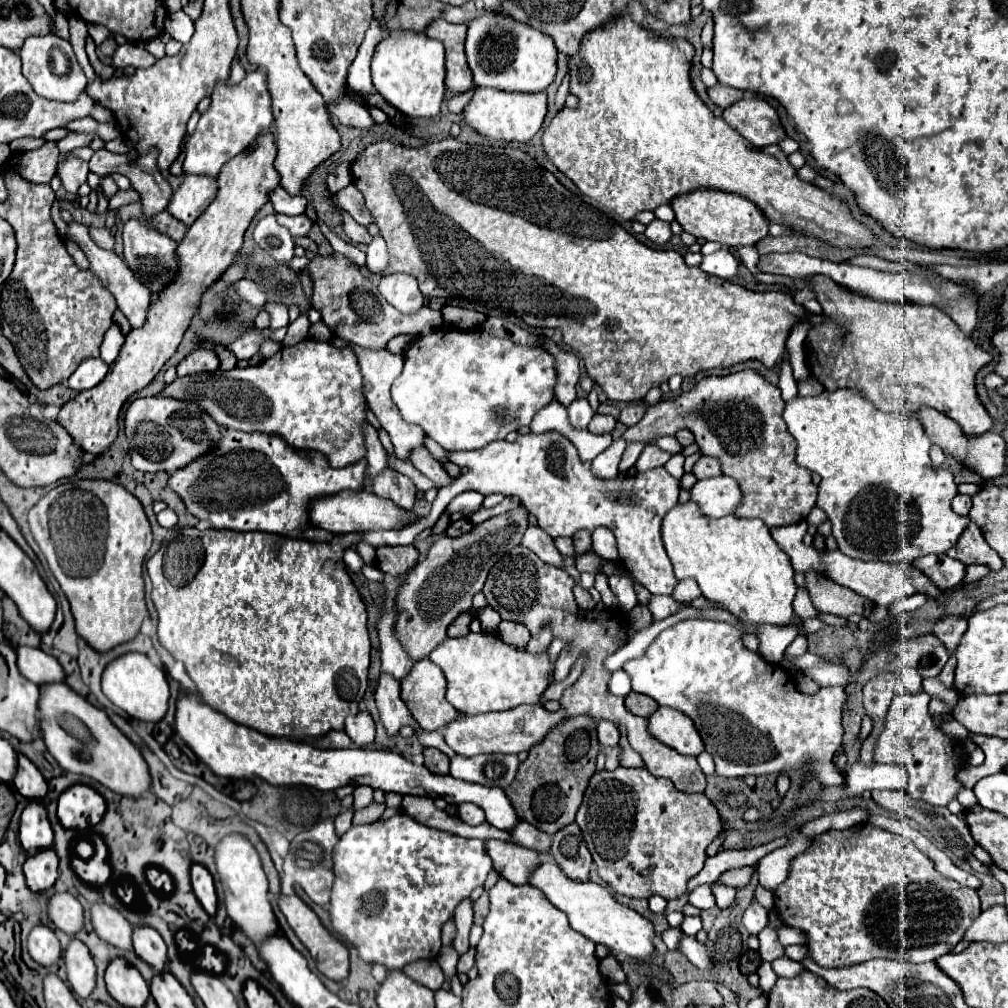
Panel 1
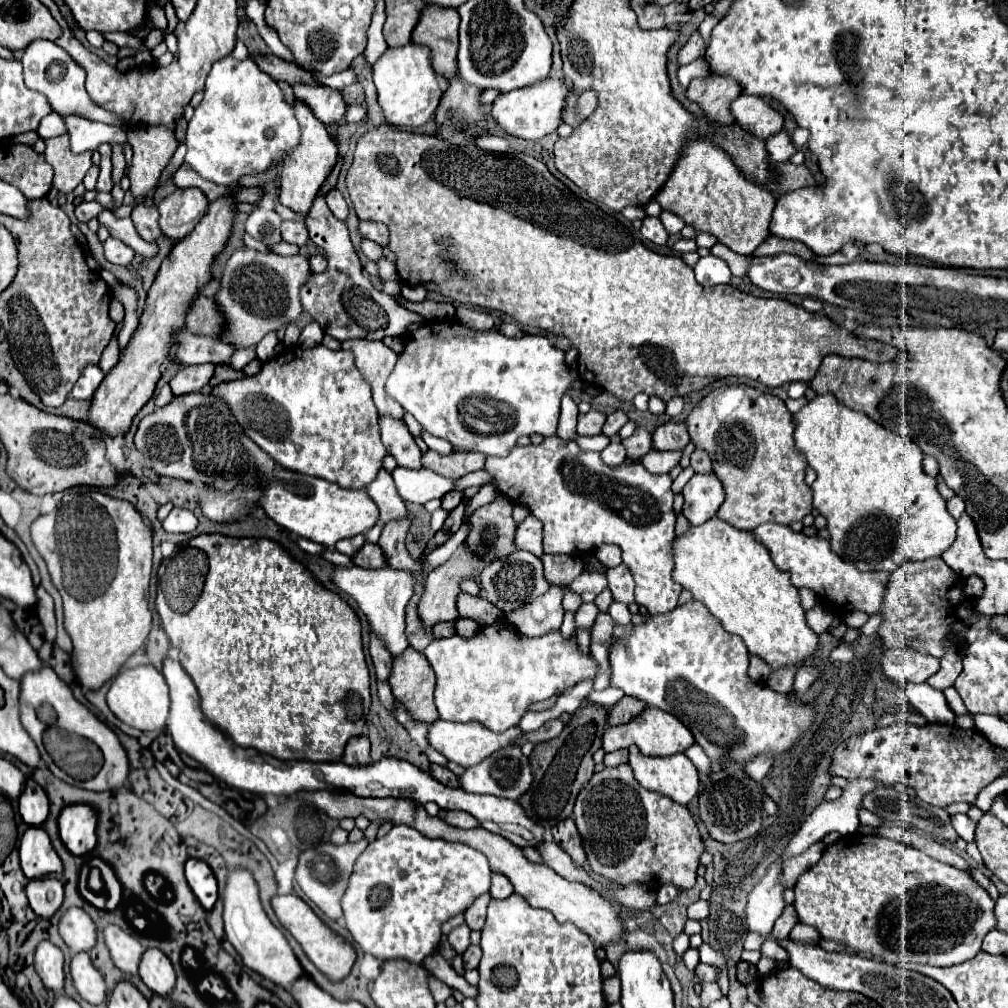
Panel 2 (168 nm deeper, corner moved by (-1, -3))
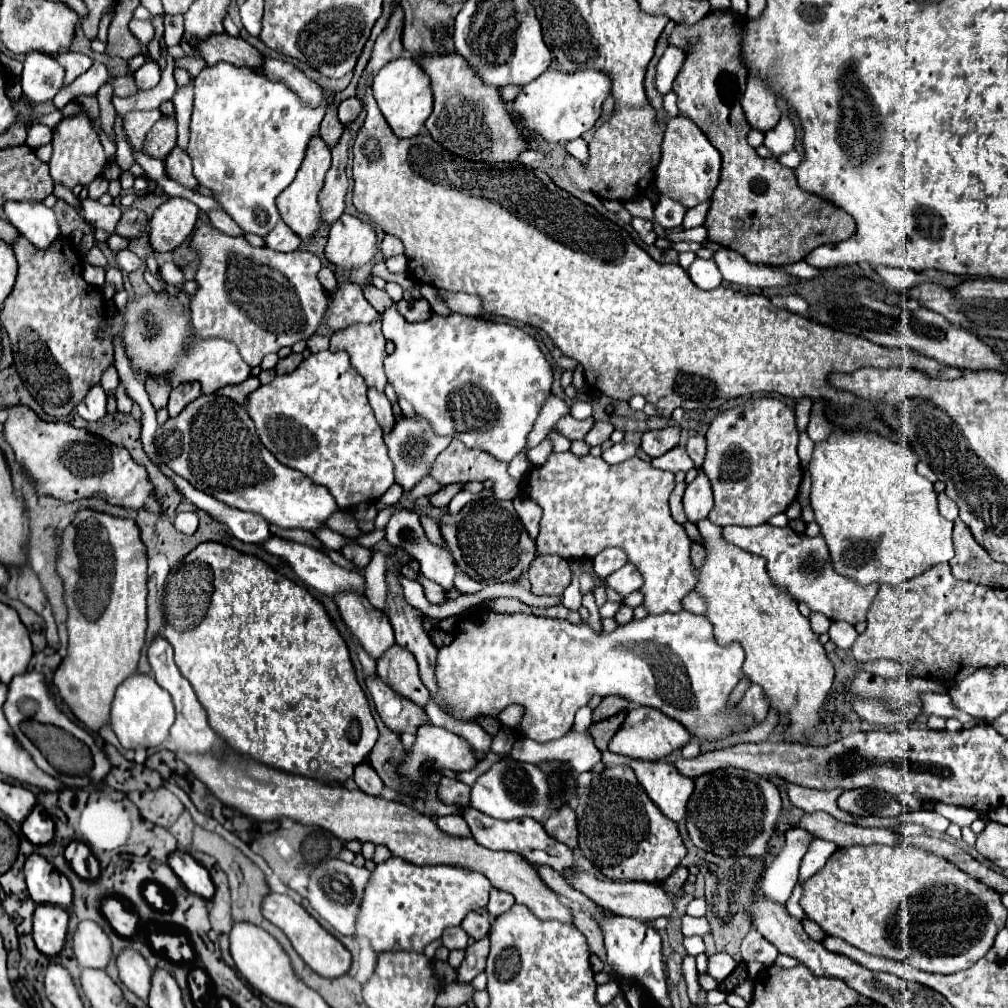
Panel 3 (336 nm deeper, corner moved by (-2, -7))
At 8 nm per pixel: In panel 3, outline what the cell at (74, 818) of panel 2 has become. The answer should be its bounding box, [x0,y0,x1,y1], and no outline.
[64,842,100,880]

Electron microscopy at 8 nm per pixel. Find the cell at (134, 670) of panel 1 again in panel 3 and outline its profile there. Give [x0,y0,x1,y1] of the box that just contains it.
[110,674,174,750]

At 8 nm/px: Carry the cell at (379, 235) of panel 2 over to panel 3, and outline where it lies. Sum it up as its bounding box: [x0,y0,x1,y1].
[380,236,404,258]

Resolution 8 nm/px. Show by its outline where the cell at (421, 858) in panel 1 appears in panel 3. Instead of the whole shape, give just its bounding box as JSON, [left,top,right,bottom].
[356,856,490,954]

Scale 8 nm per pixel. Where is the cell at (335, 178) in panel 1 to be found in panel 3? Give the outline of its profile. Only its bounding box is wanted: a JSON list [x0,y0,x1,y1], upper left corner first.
[324,214,378,270]

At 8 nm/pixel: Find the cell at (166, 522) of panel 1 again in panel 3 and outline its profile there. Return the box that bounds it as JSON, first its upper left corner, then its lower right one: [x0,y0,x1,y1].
[174,512,198,534]

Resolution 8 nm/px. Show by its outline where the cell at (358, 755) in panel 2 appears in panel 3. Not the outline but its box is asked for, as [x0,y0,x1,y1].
[354,764,384,796]

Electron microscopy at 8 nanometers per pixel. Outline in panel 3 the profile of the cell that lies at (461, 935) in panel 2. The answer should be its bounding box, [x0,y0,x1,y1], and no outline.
[442,928,468,950]

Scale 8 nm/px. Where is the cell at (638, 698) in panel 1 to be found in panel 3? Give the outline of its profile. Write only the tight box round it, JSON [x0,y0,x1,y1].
[590,712,626,752]

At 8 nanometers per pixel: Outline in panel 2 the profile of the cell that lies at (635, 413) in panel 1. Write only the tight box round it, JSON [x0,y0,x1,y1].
[603,410,629,438]

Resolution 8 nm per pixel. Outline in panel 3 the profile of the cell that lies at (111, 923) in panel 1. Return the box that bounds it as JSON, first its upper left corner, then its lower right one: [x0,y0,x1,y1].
[116,948,152,1002]

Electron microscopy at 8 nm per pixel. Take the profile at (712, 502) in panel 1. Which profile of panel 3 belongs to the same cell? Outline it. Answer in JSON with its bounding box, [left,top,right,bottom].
[684,470,714,522]

